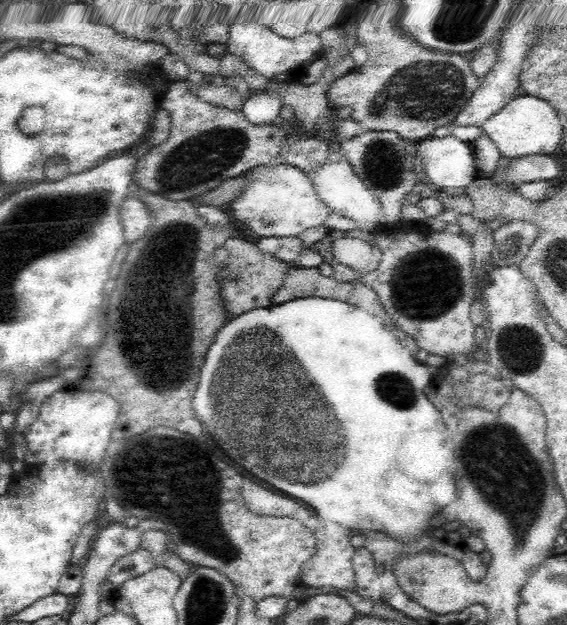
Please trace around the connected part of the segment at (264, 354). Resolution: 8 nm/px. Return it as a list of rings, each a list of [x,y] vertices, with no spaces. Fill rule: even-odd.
[[[296,298],[268,308],[254,308],[250,312],[244,312],[242,316],[232,318],[228,324],[224,324],[224,328],[220,328],[200,372],[200,384],[194,394],[194,410],[196,410],[196,418],[206,426],[210,436],[232,458],[234,464],[240,464],[240,468],[248,470],[250,474],[268,482],[270,486],[294,496],[296,500],[308,502],[310,508],[318,512],[316,516],[320,520],[326,520],[330,524],[336,522],[338,526],[346,526],[346,528],[356,528],[354,532],[380,532],[398,542],[412,542],[418,540],[420,536],[430,534],[428,528],[432,516],[436,512],[442,512],[442,508],[450,504],[456,496],[452,464],[456,462],[454,450],[458,444],[454,444],[448,428],[442,422],[440,412],[424,394],[424,390],[430,388],[428,382],[432,384],[434,374],[436,374],[434,366],[420,364],[418,360],[414,360],[408,348],[402,346],[402,342],[368,312],[362,312],[360,308],[348,302],[330,300],[330,298],[328,300]]]

